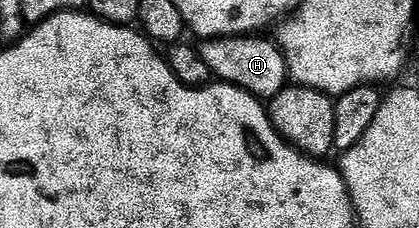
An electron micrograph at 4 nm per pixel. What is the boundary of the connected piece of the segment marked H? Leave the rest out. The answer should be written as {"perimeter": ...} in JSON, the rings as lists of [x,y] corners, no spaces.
{"perimeter":[[[252,34],[205,40],[200,50],[204,61],[208,61],[211,76],[215,80],[231,83],[233,87],[238,87],[263,101],[276,98],[288,85],[292,67],[288,62],[288,56],[282,52],[282,48],[273,38],[262,38],[266,37]]]}

